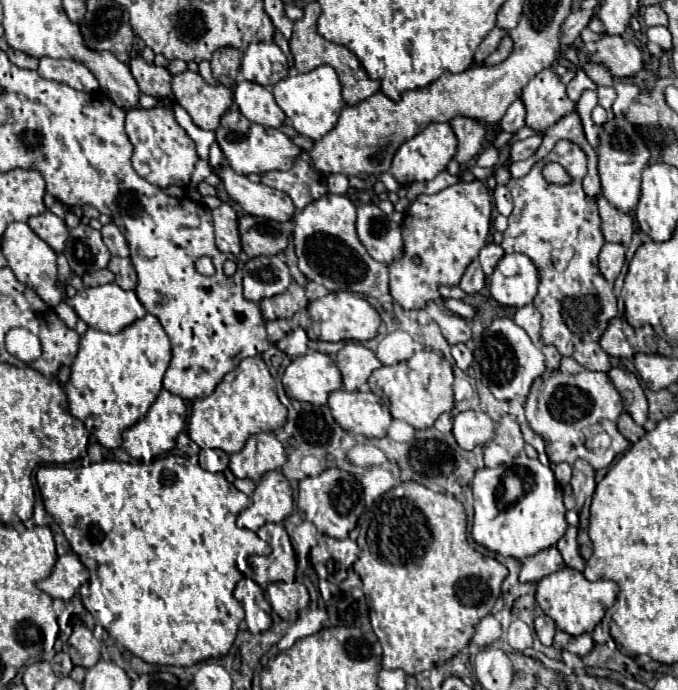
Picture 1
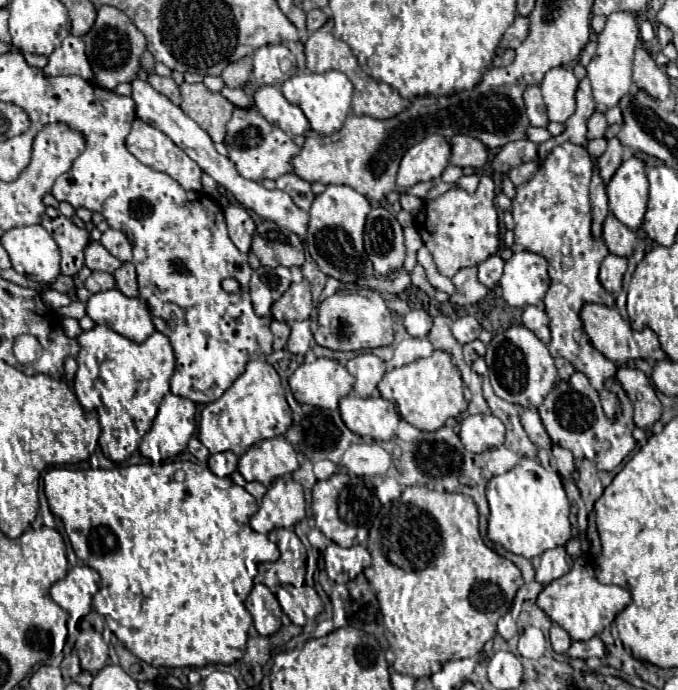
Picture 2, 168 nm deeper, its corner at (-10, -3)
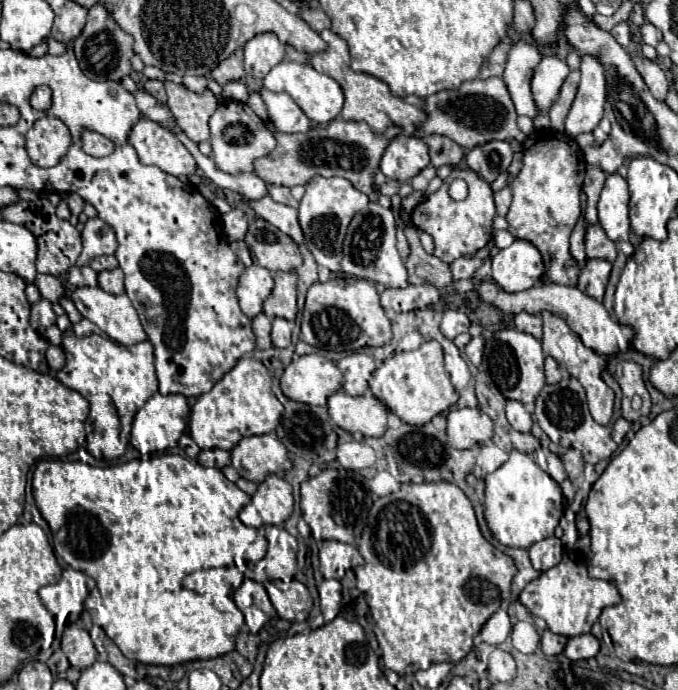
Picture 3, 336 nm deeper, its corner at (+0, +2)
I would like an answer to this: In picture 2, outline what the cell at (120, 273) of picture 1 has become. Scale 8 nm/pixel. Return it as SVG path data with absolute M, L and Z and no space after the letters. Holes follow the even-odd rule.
M124 262L116 272L116 288L126 296L138 296L138 282L136 282L136 268L132 262Z

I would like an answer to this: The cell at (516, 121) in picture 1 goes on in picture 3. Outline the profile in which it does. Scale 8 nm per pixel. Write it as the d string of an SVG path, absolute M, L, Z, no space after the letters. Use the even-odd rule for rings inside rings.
M518 39L508 53L506 69L504 69L504 83L510 91L510 97L514 101L516 113L526 115L530 119L538 117L538 107L532 99L530 81L534 75L534 69L542 61L542 51L536 43Z

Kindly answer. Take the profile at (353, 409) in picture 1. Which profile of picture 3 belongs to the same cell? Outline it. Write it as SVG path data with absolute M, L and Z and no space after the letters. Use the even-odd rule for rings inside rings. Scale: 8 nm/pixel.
M344 384L328 397L328 413L332 421L348 433L382 437L386 431L388 409L372 393L364 393L360 397L348 395Z

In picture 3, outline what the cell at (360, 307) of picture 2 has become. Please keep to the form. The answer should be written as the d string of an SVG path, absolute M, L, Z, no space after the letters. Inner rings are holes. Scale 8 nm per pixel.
M342 277L330 279L326 283L314 283L306 295L300 327L302 327L300 333L302 341L306 341L312 347L336 353L354 353L362 347L380 347L392 341L390 319L386 317L380 305L374 283L356 277Z

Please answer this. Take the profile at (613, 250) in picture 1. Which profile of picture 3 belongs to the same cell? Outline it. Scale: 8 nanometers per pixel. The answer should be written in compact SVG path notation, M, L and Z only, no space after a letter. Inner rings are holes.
M588 259L586 265L580 271L580 277L578 277L576 287L582 293L586 293L588 297L594 297L596 301L602 301L604 289L606 289L606 283L608 283L610 269L612 269L612 265L608 261Z

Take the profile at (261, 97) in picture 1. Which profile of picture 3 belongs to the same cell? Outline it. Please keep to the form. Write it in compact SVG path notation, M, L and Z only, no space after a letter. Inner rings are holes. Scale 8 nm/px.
M262 89L260 91L270 121L282 131L282 133L306 133L312 127L312 121L304 115L304 111L292 101L288 93L272 93Z

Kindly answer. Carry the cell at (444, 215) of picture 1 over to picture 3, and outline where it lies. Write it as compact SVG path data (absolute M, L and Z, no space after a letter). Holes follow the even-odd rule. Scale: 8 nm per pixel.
M454 167L452 173L444 179L442 187L412 211L412 223L418 229L424 229L426 233L432 235L432 239L436 243L434 255L438 259L442 259L444 263L452 263L458 257L474 255L478 249L482 249L490 241L490 237L492 237L492 219L496 215L492 195L494 193L492 193L490 185L486 181L482 181L474 171L470 171L466 167ZM456 177L464 179L468 183L468 197L464 201L454 201L448 195L448 185Z

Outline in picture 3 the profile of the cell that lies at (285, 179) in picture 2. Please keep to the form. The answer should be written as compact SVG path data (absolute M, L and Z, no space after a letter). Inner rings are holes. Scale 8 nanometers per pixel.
M270 185L268 187L268 195L274 199L274 201L278 201L278 203L284 203L284 205L290 205L290 207L298 207L298 201L290 195L290 189L288 187L274 187L274 185Z

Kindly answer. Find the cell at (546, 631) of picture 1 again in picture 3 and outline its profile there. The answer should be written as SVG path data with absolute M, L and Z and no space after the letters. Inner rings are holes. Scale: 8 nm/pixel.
M544 631L542 633L542 651L544 651L544 655L558 655L558 653L562 653L564 651L564 647L566 647L566 641L568 641L568 637L562 637L562 635L554 635L552 631Z

